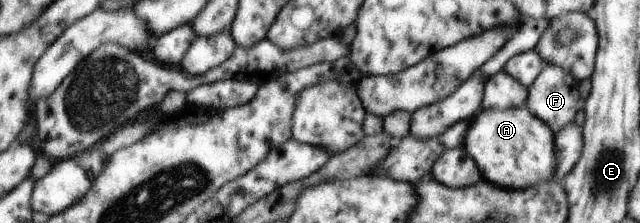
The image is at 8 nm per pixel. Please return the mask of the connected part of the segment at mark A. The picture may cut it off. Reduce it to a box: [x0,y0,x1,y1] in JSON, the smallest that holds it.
[462,107,555,190]

